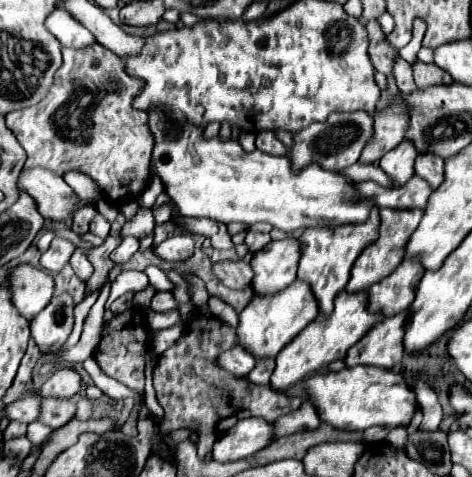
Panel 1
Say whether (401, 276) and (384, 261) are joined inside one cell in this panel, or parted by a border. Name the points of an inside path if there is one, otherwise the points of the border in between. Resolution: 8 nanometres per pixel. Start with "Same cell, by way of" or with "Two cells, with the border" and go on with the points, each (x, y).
Two cells, with the border (367, 291), (370, 290), (372, 285), (388, 277), (405, 258)

